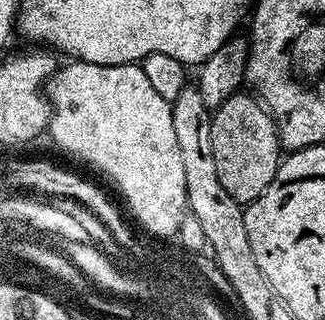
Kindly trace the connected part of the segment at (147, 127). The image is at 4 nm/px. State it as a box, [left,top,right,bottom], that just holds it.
[44,60,188,240]

